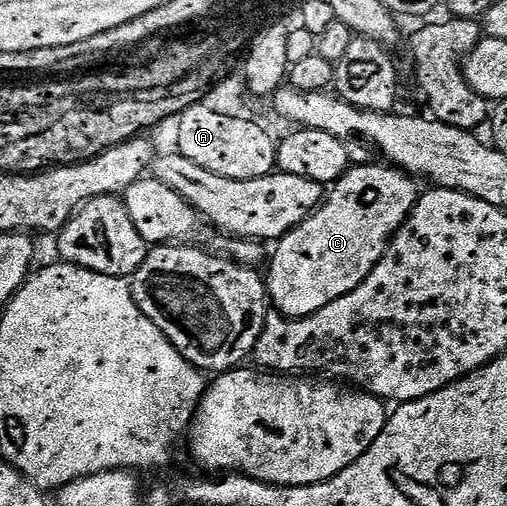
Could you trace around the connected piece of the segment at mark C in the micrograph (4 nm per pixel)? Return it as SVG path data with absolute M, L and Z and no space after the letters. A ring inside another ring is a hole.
M362 162L362 167L350 166L349 170L328 188L320 207L309 215L295 229L288 231L282 239L276 240L273 260L267 271L267 290L270 304L289 319L302 319L314 315L319 309L331 305L339 297L351 293L375 269L377 262L385 256L390 241L397 236L397 230L407 221L413 206L419 198L417 183L412 174L400 167L385 163L371 165Z

